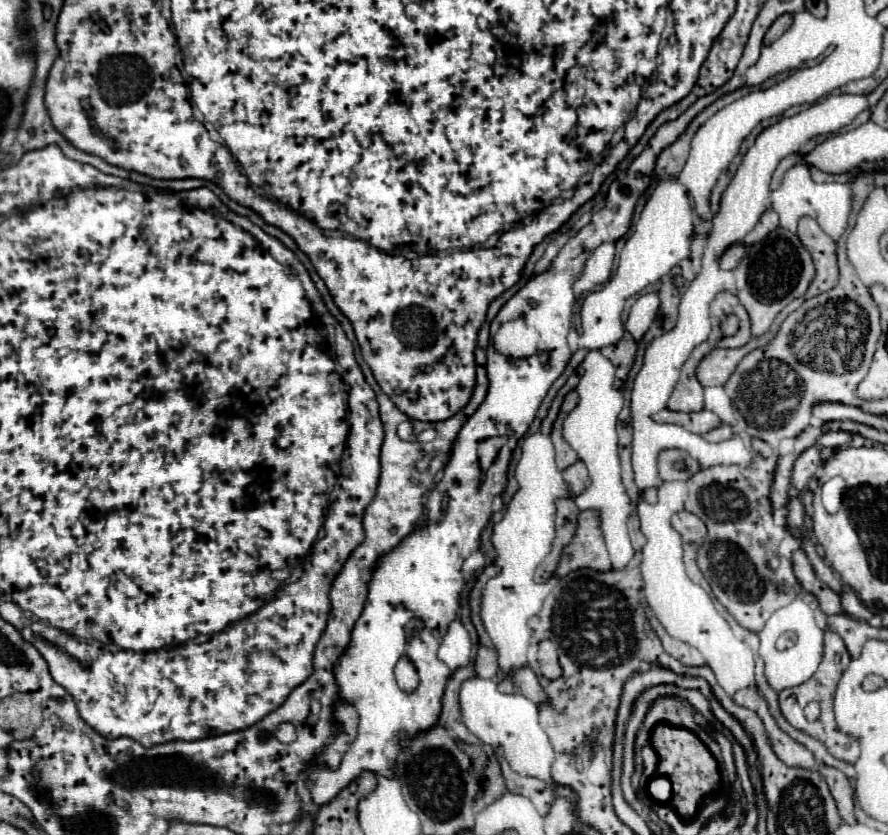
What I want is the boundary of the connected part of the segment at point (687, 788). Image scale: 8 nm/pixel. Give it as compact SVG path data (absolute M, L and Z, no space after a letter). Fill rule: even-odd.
M660 724L654 728L650 738L656 754L658 754L658 774L668 778L672 784L672 798L670 804L682 818L694 818L696 810L700 808L702 800L708 794L714 794L720 786L720 772L718 762L710 754L710 750L686 728L676 728L668 724Z

